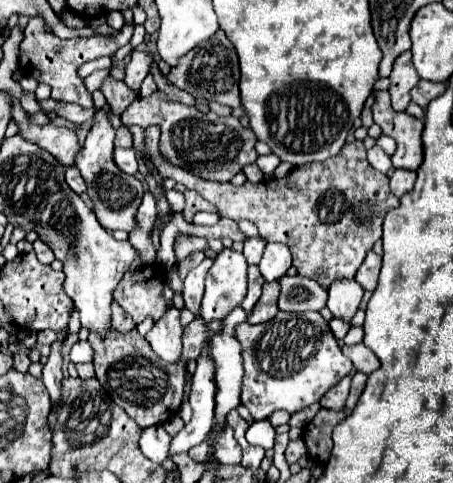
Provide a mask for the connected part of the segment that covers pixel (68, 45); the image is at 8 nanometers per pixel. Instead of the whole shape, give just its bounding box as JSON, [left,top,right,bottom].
[20,17,132,108]

